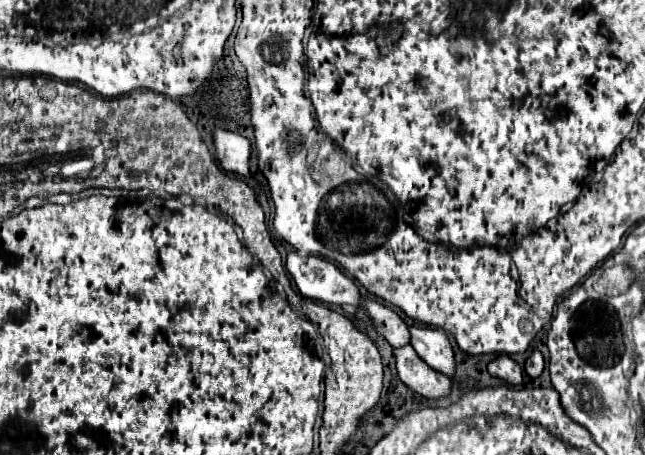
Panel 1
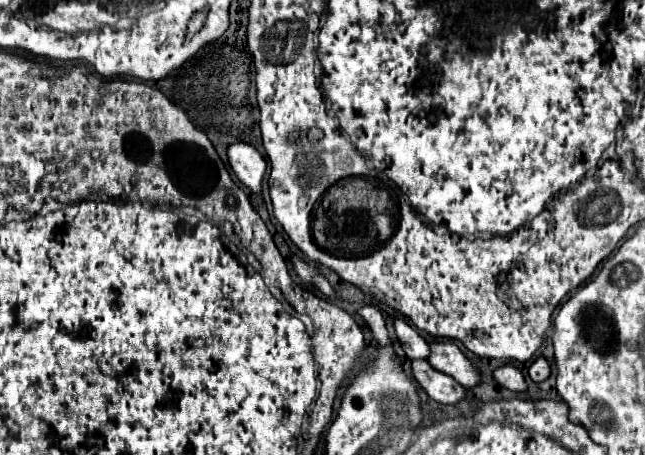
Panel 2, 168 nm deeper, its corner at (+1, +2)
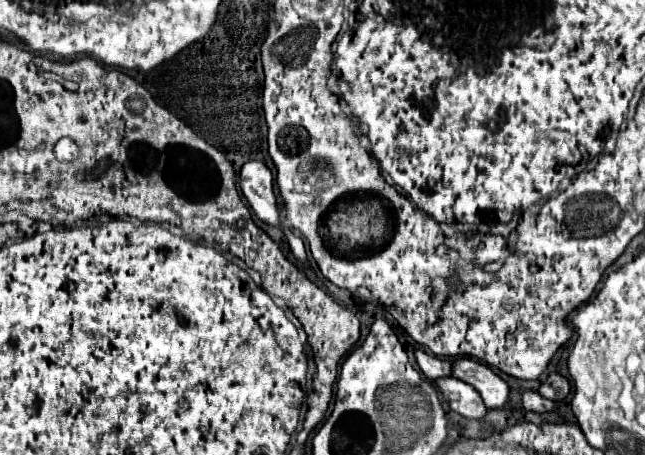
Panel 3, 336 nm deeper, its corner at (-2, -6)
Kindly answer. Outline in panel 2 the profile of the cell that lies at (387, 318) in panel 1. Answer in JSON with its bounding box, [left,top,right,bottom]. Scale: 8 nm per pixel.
[395,319,429,359]

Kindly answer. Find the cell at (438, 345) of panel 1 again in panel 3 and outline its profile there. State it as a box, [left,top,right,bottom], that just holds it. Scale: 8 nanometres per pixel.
[452,357,508,409]

